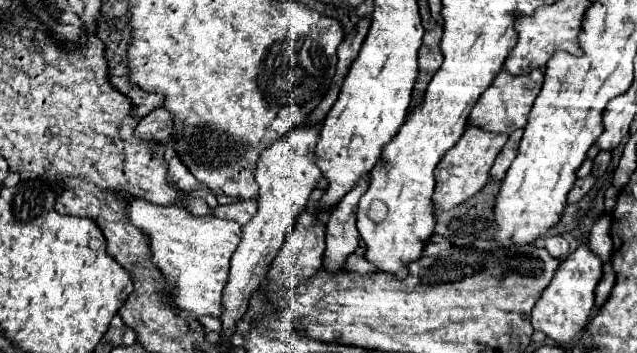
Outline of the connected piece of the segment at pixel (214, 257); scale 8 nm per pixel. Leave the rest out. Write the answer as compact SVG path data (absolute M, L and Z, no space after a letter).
M137 197L127 199L129 223L149 237L151 261L167 279L167 295L173 307L187 311L193 317L213 315L223 311L221 293L229 275L229 261L241 239L241 225L213 215L191 215L185 207L155 205Z

